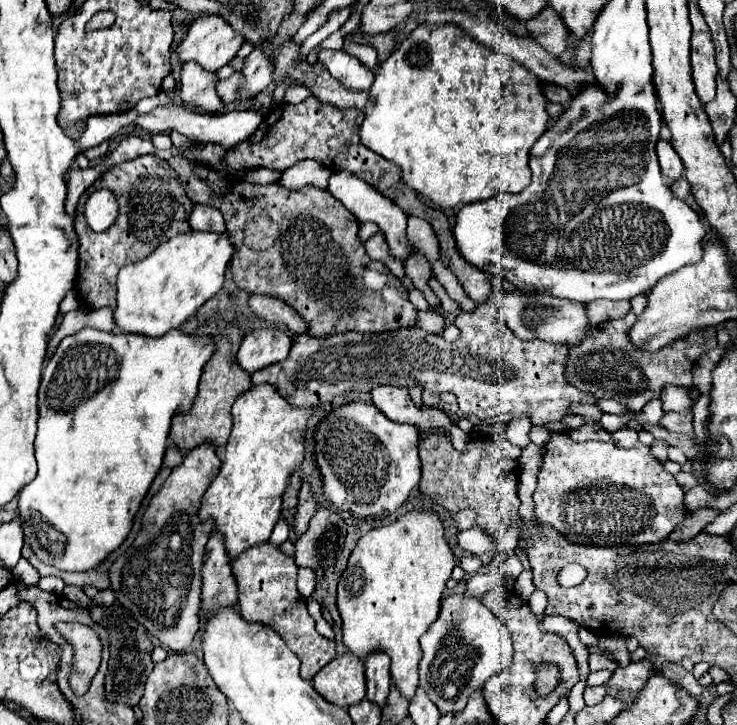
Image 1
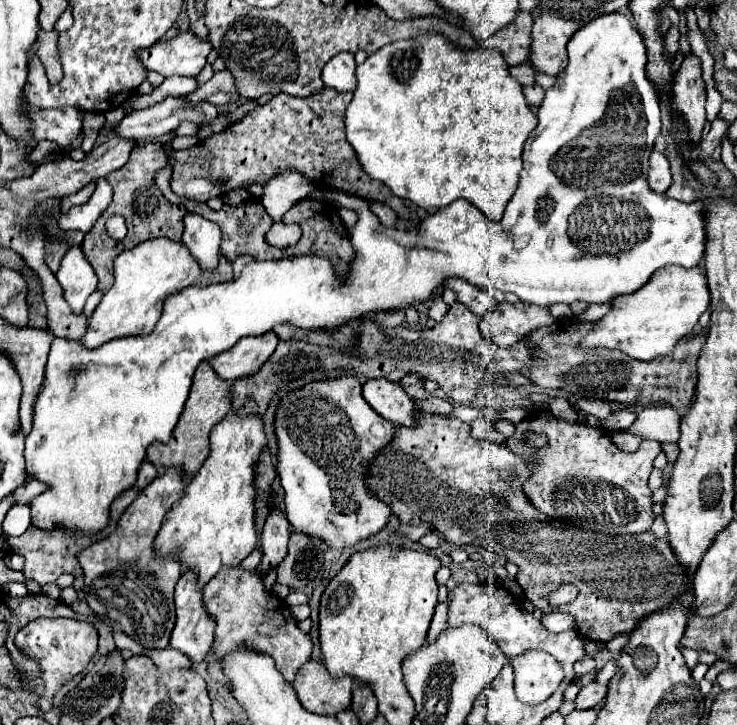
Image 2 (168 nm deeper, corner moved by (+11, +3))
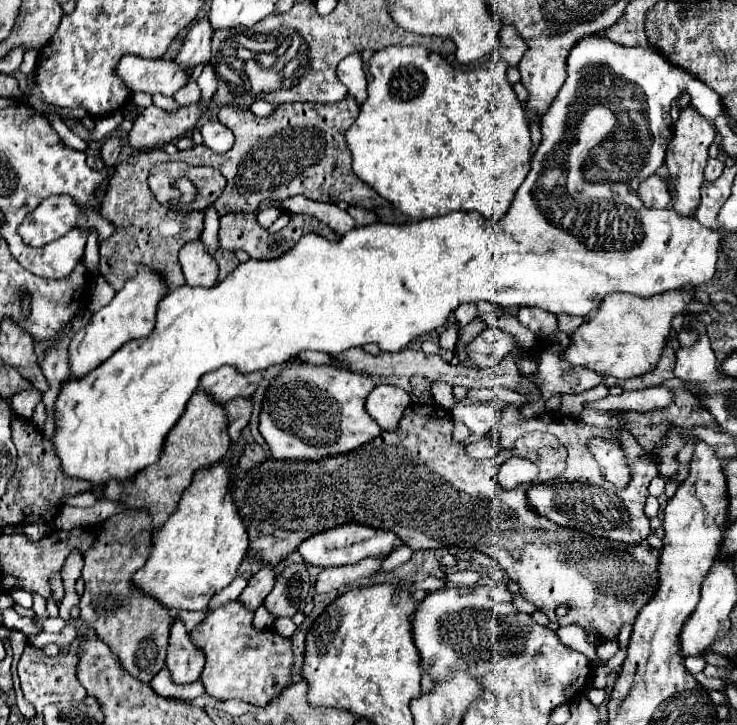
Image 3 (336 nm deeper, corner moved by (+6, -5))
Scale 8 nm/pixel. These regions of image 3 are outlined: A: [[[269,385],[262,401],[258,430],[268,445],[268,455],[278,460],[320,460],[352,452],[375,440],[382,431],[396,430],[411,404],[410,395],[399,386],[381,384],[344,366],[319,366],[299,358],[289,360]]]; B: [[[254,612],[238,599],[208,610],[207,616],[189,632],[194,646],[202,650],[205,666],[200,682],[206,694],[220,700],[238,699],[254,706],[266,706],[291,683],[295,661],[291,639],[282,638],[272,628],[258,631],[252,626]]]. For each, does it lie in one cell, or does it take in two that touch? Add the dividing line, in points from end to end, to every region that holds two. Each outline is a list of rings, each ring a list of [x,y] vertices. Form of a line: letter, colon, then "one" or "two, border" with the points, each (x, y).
A: two, border (378, 382), (367, 395), (364, 406), (370, 418), (382, 430)
B: one

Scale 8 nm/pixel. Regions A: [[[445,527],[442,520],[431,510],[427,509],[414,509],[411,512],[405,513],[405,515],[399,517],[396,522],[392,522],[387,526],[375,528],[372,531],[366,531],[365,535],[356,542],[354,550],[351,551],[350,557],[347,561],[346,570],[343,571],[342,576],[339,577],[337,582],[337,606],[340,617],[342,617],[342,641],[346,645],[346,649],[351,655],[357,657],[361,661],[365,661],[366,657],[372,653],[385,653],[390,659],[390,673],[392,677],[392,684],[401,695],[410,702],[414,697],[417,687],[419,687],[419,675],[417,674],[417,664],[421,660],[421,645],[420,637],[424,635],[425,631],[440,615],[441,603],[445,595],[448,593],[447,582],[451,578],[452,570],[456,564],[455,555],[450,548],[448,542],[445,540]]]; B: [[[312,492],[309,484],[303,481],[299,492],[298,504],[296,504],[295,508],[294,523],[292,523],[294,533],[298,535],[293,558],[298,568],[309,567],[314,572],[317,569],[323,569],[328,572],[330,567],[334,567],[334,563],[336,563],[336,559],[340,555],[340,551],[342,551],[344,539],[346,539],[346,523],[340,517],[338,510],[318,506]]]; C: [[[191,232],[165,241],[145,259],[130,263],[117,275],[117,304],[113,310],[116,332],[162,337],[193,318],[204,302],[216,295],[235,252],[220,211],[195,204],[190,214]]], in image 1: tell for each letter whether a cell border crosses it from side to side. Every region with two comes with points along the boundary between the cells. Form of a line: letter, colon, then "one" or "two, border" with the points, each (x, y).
A: one
B: two, border (319, 506), (309, 518), (307, 529), (298, 538)
C: two, border (191, 230), (209, 231), (226, 232)

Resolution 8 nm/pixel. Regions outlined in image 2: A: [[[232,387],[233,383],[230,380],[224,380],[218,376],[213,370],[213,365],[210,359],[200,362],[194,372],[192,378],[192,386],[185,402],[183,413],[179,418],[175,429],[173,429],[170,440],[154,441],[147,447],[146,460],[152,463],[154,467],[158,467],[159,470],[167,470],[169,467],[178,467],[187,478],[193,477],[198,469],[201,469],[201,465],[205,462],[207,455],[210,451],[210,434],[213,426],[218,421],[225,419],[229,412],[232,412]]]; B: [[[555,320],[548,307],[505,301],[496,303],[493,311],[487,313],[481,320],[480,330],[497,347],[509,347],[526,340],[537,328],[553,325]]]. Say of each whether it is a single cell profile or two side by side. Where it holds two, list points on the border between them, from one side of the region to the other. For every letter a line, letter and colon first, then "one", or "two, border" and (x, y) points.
A: one
B: one

